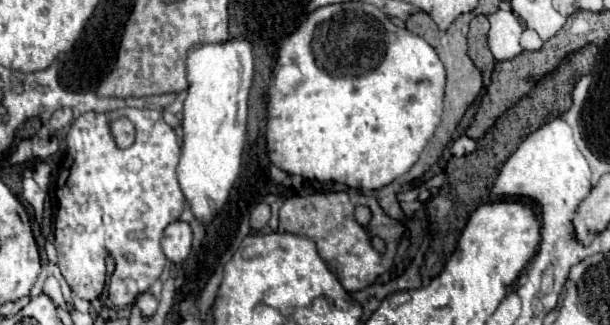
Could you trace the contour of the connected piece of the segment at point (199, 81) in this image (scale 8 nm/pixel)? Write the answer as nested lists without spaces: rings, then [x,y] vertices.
[[[248,35],[232,37],[222,43],[196,43],[188,49],[186,77],[190,87],[182,111],[184,143],[178,163],[178,183],[194,215],[204,223],[210,223],[222,209],[240,173],[252,75],[254,49]]]

